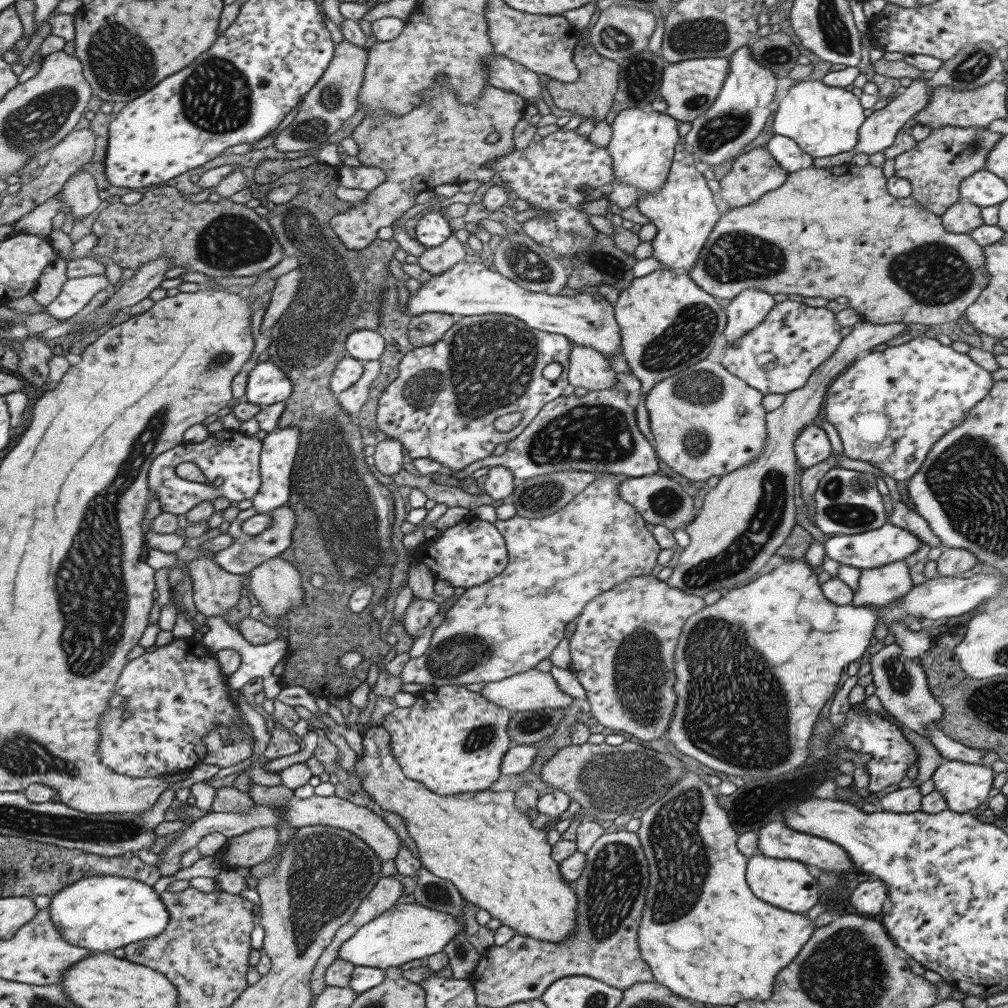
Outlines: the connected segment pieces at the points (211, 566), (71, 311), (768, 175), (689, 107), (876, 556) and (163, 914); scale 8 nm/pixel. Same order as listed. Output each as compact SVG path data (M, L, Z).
M201 552L195 561L185 564L192 580L192 599L203 616L226 614L239 600L243 584L241 575L231 575L213 563L213 553Z
M104 275L66 278L57 296L46 306L45 311L55 320L73 317L97 291L110 288Z
M761 147L751 149L739 155L731 162L730 170L718 181L719 198L727 204L727 208L745 206L759 200L766 192L779 188L788 172L783 170L775 159Z
M721 57L692 58L665 65L658 89L658 94L666 104L664 114L678 122L691 122L713 104L727 71L728 60Z
M885 522L880 528L867 532L859 532L853 535L835 534L833 537L825 540L823 546L824 555L831 560L861 570L878 568L903 560L908 554L917 552L921 548L922 543L918 536L907 532L905 529L900 529L897 525Z
M85 876L50 897L49 920L67 944L111 952L129 942L153 939L167 927L169 913L153 887L120 876Z

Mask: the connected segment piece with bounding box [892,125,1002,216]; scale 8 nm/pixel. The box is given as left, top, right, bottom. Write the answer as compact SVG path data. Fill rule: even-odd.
M945 125L941 128L930 129L929 134L923 140L918 140L909 150L892 158L893 175L909 181L910 198L916 200L916 203L925 210L940 216L947 208L960 200L959 183L964 178L971 176L973 172L984 168L987 155L1001 137L1000 133L991 132L986 127L961 128Z

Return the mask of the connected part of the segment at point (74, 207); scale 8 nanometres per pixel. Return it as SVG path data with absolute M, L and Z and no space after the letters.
M80 166L64 183L61 190L63 204L70 208L71 216L81 218L93 212L99 206L95 181Z

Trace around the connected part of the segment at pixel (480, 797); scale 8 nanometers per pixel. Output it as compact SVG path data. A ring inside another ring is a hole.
M372 725L361 738L363 755L354 765L361 787L382 809L401 816L409 836L415 842L420 863L425 870L437 878L449 880L464 900L474 904L476 909L487 911L502 926L515 931L515 935L561 943L575 933L577 897L574 884L563 880L558 862L550 857L546 832L531 827L525 812L515 809L513 791L493 792L485 789L451 796L435 794L420 782L405 778L390 753L389 733L380 725Z

